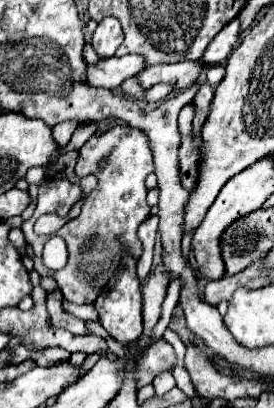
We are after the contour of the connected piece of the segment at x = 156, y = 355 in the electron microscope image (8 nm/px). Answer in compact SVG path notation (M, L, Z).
M162 339L152 343L150 347L146 347L144 357L138 361L138 385L148 385L154 381L156 375L160 375L162 371L174 371L176 365L176 353L174 349Z

